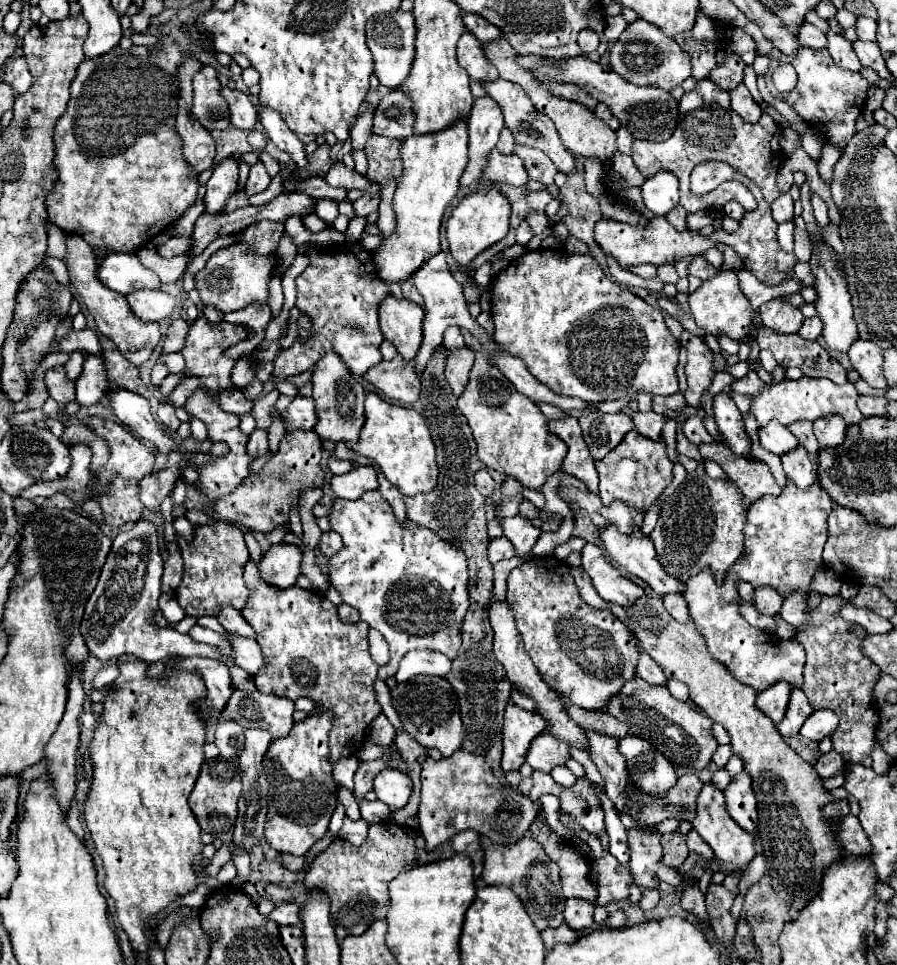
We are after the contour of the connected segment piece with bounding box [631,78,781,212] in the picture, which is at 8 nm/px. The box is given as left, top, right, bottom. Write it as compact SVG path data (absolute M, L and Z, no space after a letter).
M703 78L695 84L691 92L685 92L679 100L679 124L673 136L661 144L647 142L647 140L635 140L633 142L633 162L645 176L655 176L661 170L667 170L677 176L679 180L680 199L679 204L687 212L707 210L707 208L719 208L729 200L737 200L745 210L753 210L757 206L753 194L739 182L725 182L713 192L705 196L697 196L689 190L689 174L691 170L711 160L727 162L741 174L749 174L749 178L761 188L767 202L773 202L779 198L779 190L775 184L775 176L781 166L781 126L775 124L775 120L769 114L763 114L757 124L747 124L741 116L737 116L729 106L729 92L715 86L709 78Z

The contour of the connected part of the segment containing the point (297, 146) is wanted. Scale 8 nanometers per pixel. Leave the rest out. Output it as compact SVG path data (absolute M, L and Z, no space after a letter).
M259 106L259 122L263 124L267 136L275 142L275 146L279 150L289 152L289 156L297 162L297 164L307 164L307 156L303 150L303 144L299 142L299 138L287 128L287 124L283 122L283 118L279 116L279 112L275 112L273 108L267 106Z

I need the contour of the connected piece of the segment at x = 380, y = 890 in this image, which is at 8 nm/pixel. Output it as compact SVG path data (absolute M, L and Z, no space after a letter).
M379 822L371 824L369 836L361 846L353 846L343 838L335 838L333 844L313 860L305 876L305 886L307 890L327 892L331 898L331 922L335 922L333 928L337 932L337 940L343 940L351 934L359 936L375 920L383 920L387 916L387 884L395 876L409 870L411 866L423 866L429 862L435 862L435 852L425 850L425 840L419 832L395 822Z

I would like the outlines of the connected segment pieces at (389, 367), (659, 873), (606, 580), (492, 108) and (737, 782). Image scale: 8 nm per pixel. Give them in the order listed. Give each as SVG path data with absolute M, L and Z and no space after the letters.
M399 354L393 360L383 360L371 366L363 378L391 400L411 404L419 398L421 382L415 374L415 362L405 364Z
M629 830L629 848L631 848L631 874L641 888L659 888L655 882L655 876L665 880L667 884L673 884L675 888L687 888L693 884L691 880L685 880L679 870L669 868L663 864L661 854L661 836L651 834L647 830Z
M591 543L585 545L591 545L591 548L583 548L581 568L590 577L595 590L605 602L629 608L637 598L645 594L643 588L633 584L613 564L609 564L601 548Z
M489 96L477 98L469 116L469 164L461 176L463 188L479 182L483 166L487 164L487 154L497 144L503 126L499 104Z
M747 772L737 774L723 794L729 816L743 830L753 834L757 830L757 800L751 788L751 776Z

